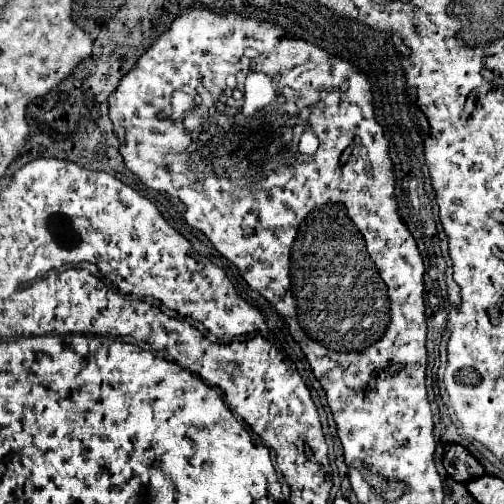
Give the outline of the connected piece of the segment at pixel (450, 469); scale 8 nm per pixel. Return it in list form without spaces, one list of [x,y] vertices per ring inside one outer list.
[[[457,443],[445,445],[443,465],[445,465],[447,473],[459,483],[467,483],[471,479],[477,479],[477,477],[485,475],[483,465],[465,447],[461,447]]]

